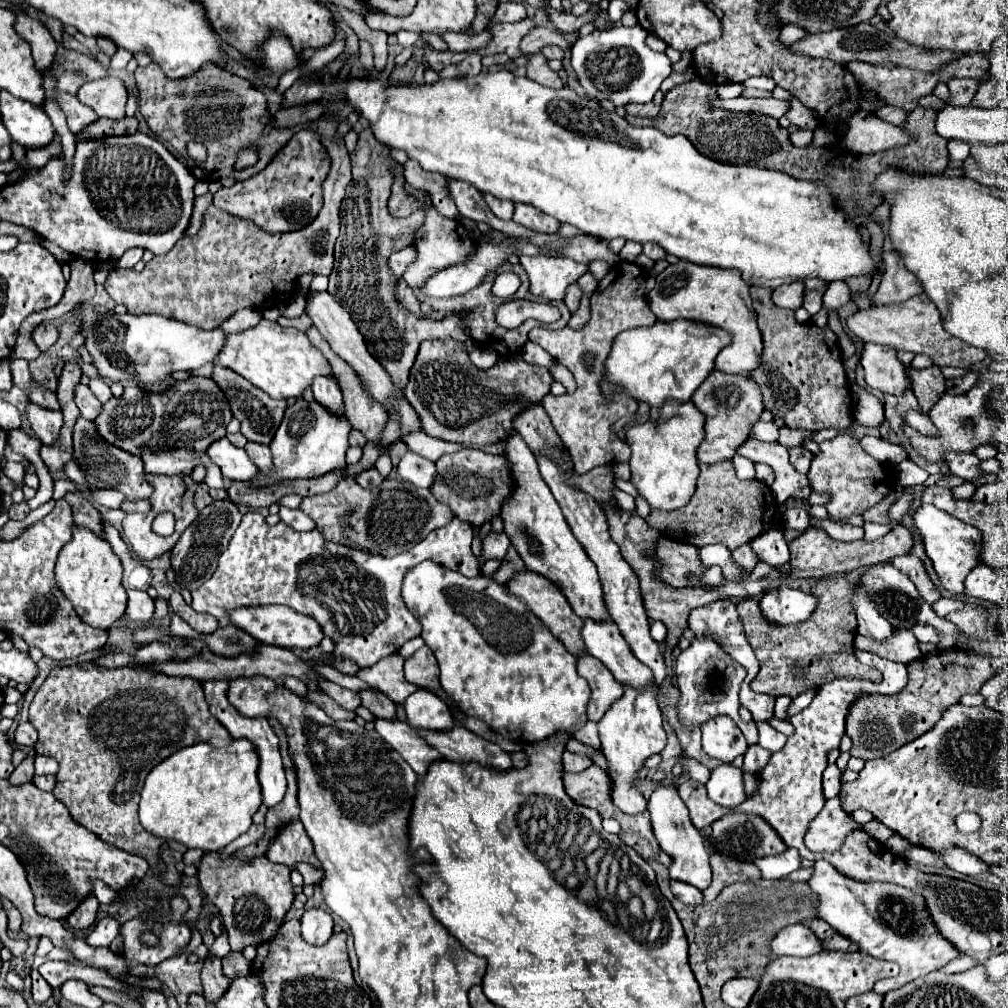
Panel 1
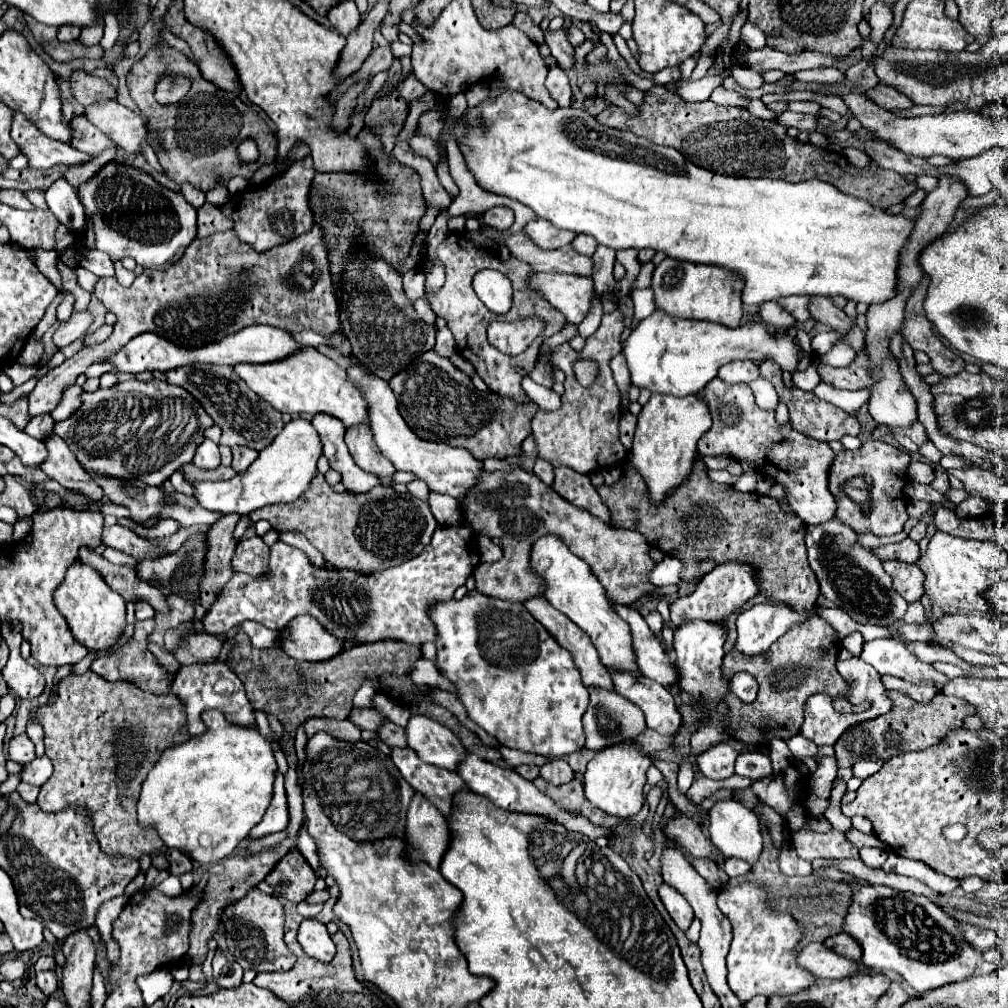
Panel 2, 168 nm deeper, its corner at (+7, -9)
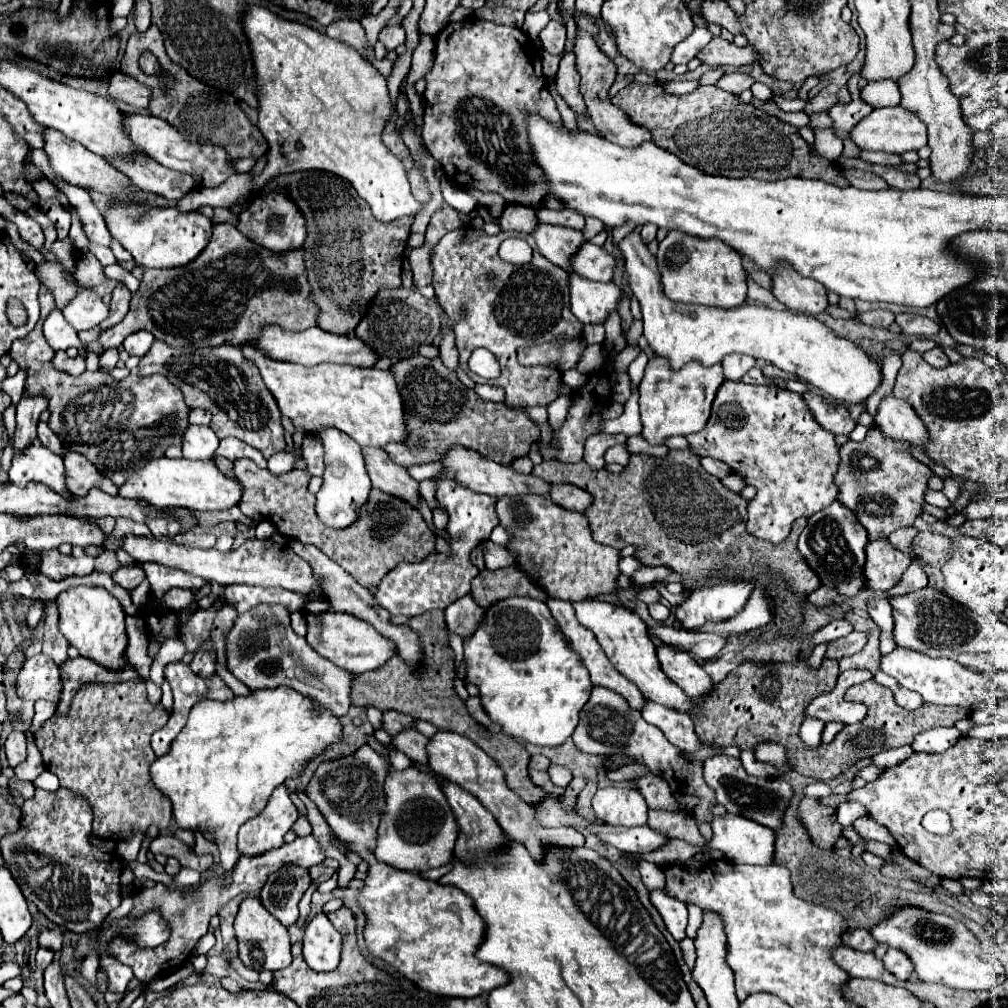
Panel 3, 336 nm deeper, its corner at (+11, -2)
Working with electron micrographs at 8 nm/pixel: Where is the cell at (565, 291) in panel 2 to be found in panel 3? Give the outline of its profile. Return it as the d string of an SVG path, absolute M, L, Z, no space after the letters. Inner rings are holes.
M569 274L571 312L583 324L605 324L607 316L617 310L623 290L613 282L591 282L579 274Z

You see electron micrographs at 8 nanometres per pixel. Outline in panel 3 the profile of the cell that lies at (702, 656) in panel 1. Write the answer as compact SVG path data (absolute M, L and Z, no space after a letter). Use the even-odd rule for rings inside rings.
M727 580L697 588L673 614L685 630L699 628L705 622L729 620L743 610L755 584L755 580Z

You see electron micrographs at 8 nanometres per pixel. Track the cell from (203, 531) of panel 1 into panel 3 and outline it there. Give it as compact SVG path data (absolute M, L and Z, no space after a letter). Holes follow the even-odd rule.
M129 566L129 568L119 568L117 572L113 572L111 578L113 578L113 582L119 584L121 588L133 590L133 588L137 588L137 586L143 582L145 572L143 572L141 566Z

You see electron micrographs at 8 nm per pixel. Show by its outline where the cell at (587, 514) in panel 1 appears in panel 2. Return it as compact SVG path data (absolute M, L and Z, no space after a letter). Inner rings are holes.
M611 603L613 611L629 625L633 637L633 651L637 657L637 669L643 677L649 677L661 685L675 685L677 675L675 667L669 665L669 659L663 651L661 641L651 633L641 613L633 607Z

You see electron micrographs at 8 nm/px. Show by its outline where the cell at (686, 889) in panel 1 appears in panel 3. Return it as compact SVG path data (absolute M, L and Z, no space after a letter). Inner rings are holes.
M655 890L651 892L651 904L659 910L667 930L671 932L671 936L681 942L687 934L687 906L679 904L679 900L671 900L671 896L667 896L667 892L663 890Z

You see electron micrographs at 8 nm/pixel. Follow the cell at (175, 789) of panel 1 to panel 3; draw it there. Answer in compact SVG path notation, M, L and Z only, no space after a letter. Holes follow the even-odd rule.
M285 686L251 692L249 696L235 696L229 702L201 700L195 704L185 728L171 744L171 752L153 762L151 778L173 802L173 816L181 828L215 832L221 866L225 866L225 874L229 874L239 860L239 852L235 848L239 826L249 818L255 818L267 806L267 800L277 786L285 784L289 778L301 776L309 760L341 740L343 724L329 708Z

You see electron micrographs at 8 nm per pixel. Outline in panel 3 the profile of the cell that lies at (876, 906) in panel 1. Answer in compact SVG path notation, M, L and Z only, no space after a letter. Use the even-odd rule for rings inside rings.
M899 908L889 920L871 928L871 934L879 944L885 942L891 948L903 948L903 952L911 954L915 972L923 982L941 982L957 990L991 990L1007 980L1003 964L981 948L975 934L963 922L945 914L933 914L919 908Z

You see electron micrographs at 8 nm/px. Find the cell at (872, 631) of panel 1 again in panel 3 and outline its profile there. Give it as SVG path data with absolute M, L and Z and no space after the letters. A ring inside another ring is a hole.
M895 648L891 654L883 656L881 670L893 676L901 686L919 692L923 696L923 702L931 702L931 704L973 708L975 702L999 700L1005 696L1001 686L981 672L973 672L949 658L929 658L929 656L921 656L921 652L907 652L907 648Z

